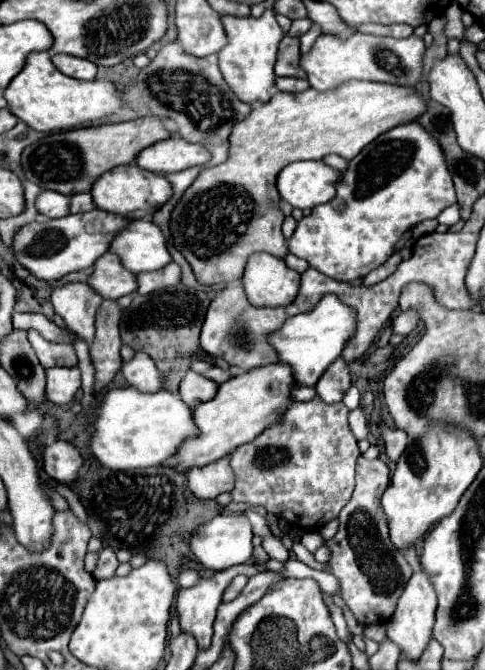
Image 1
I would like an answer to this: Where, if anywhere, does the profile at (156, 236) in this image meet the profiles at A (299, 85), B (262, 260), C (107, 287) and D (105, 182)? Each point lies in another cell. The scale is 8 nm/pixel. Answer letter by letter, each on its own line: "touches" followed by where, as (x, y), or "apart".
A: apart
B: apart
C: touches (121, 262)
D: touches (139, 218)

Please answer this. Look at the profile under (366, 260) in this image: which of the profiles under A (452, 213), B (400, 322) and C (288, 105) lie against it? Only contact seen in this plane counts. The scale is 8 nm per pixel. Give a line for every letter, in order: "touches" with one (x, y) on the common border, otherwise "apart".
A: touches (446, 208)
B: apart
C: touches (381, 134)

